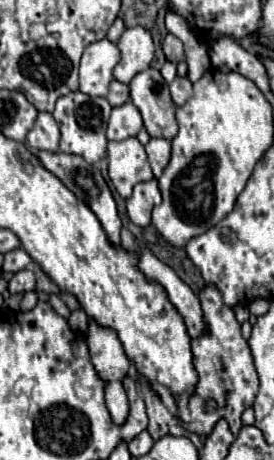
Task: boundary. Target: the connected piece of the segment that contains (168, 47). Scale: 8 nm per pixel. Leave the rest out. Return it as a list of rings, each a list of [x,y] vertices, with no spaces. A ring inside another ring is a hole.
[[[167,35],[163,41],[163,51],[169,61],[181,61],[183,59],[183,43],[175,35]]]

